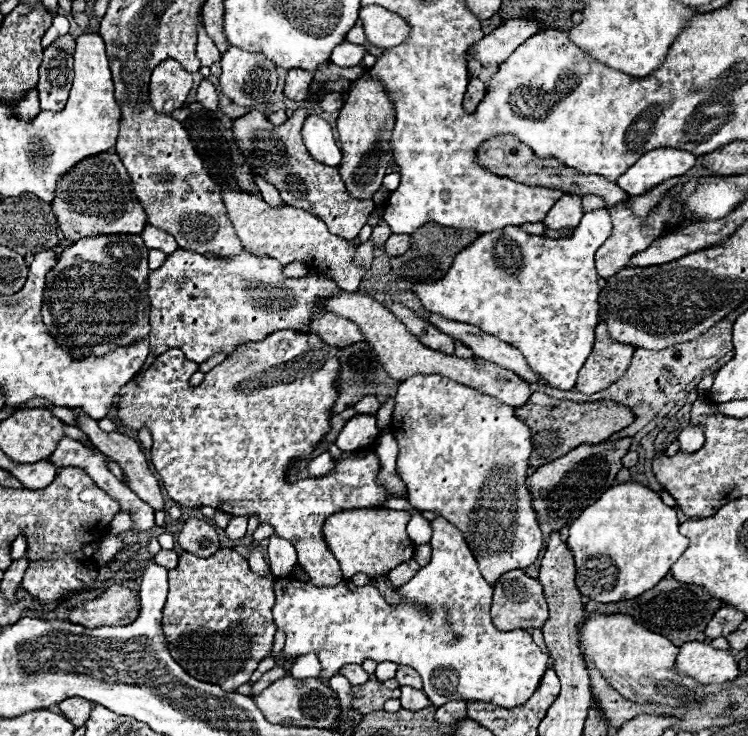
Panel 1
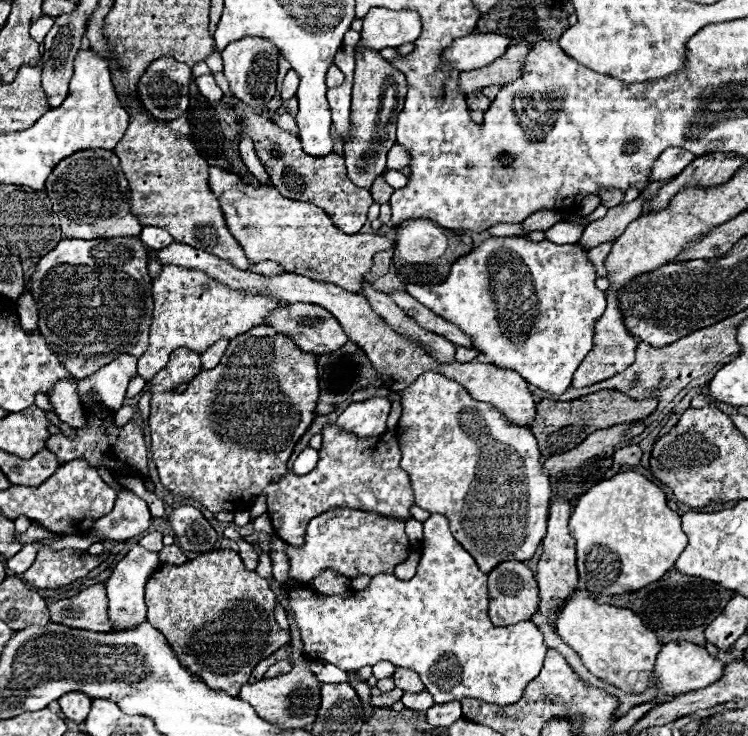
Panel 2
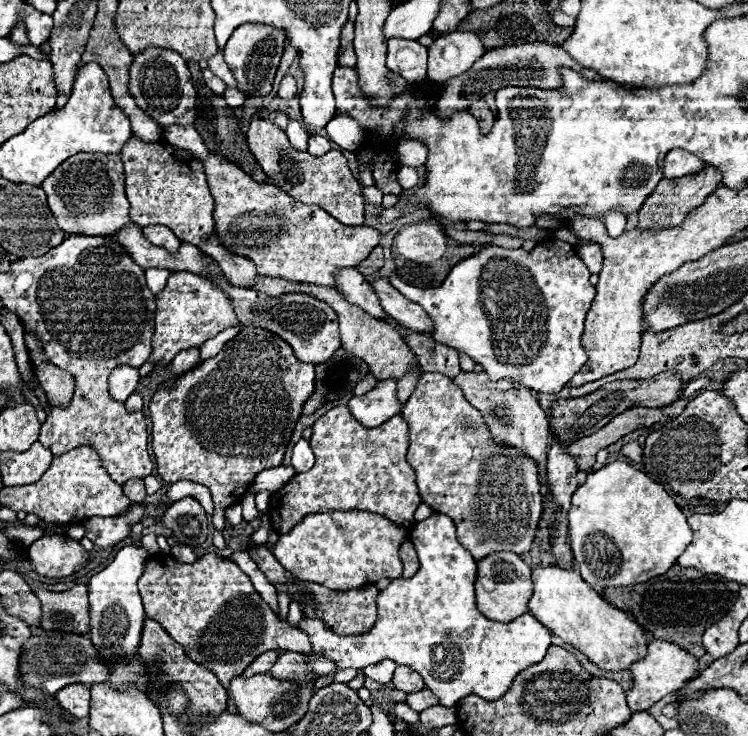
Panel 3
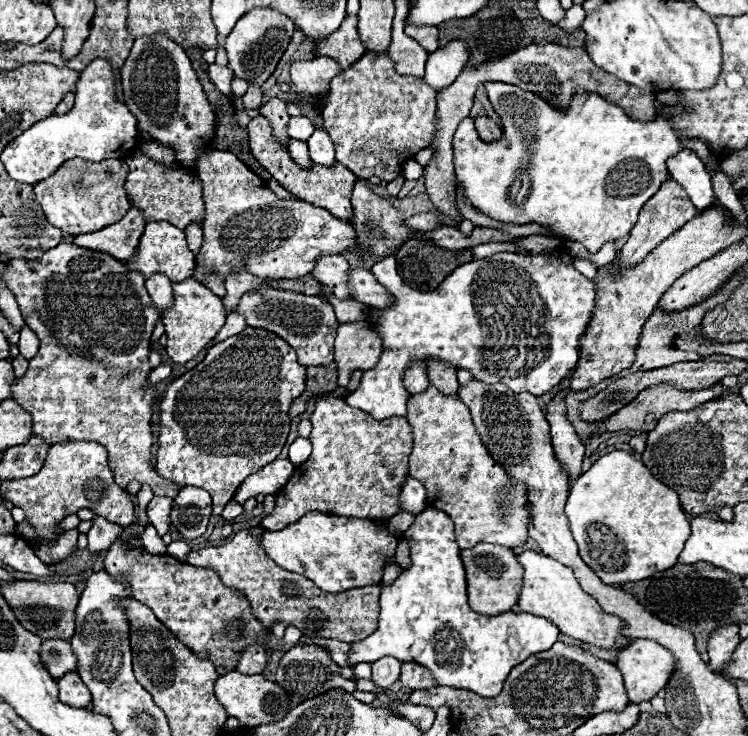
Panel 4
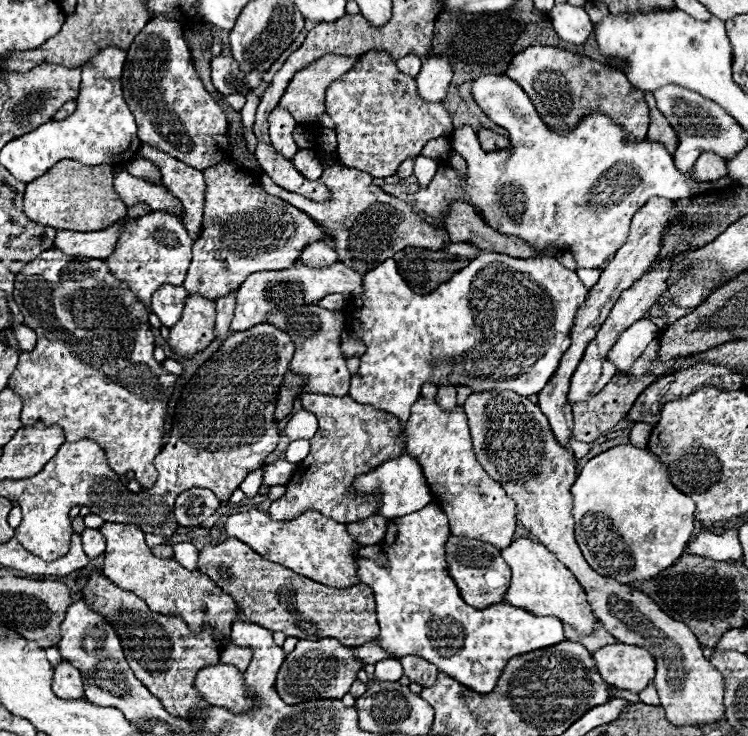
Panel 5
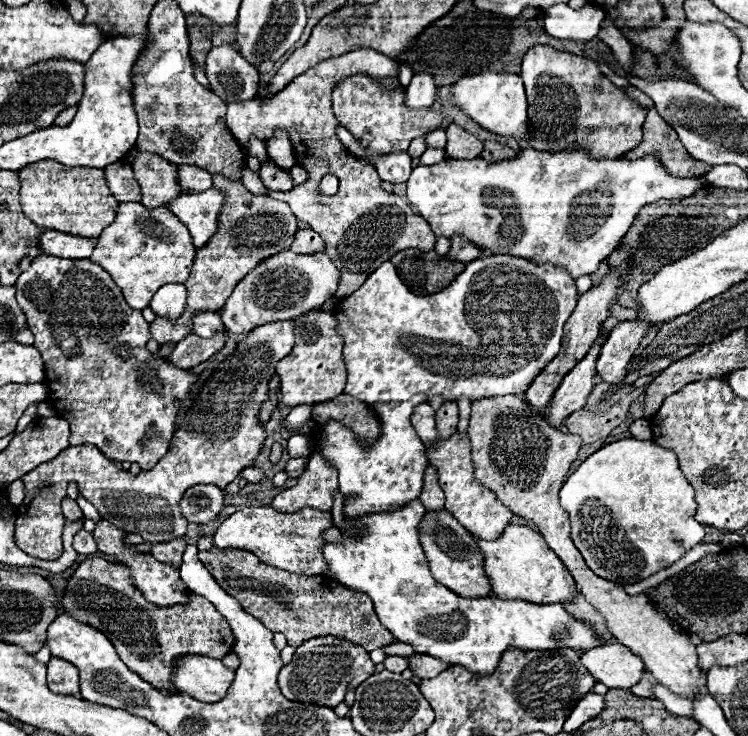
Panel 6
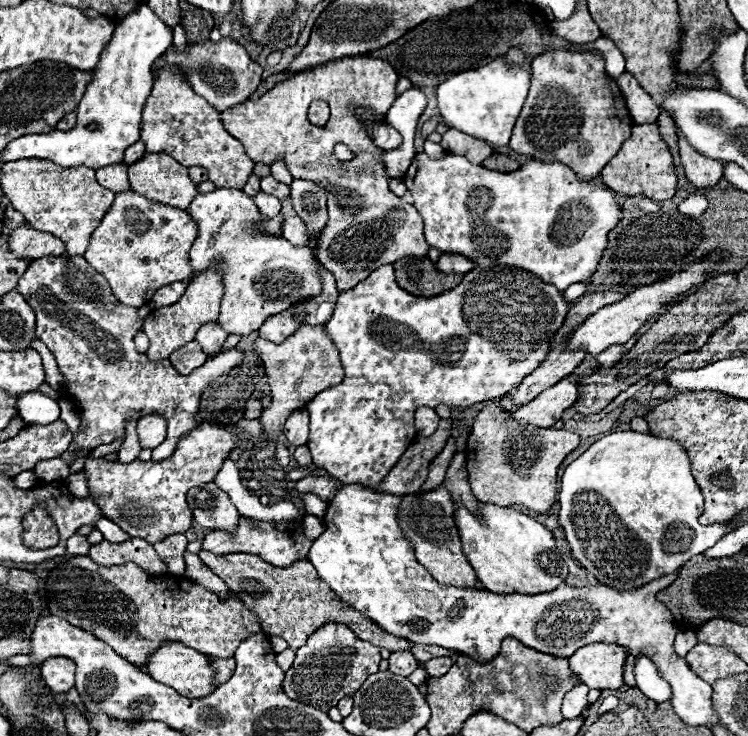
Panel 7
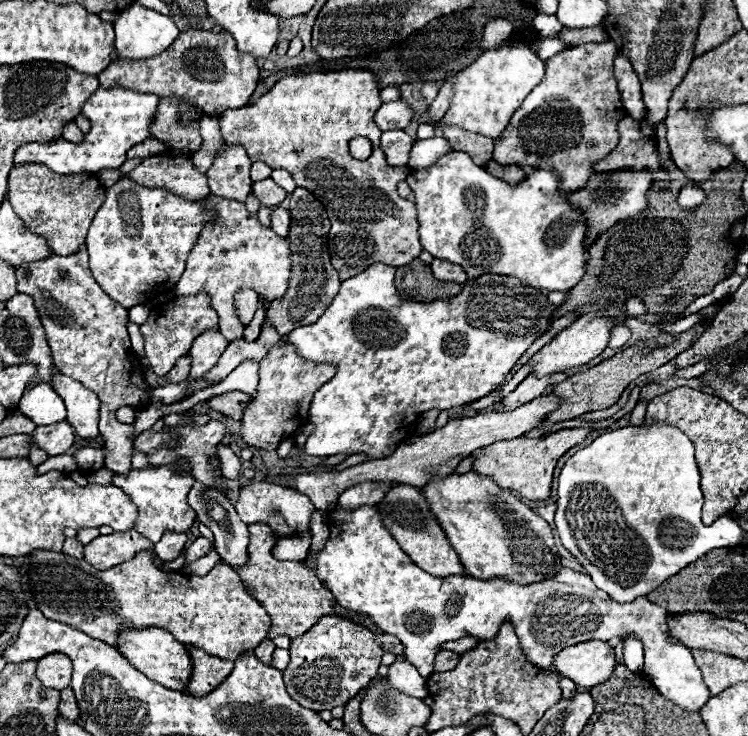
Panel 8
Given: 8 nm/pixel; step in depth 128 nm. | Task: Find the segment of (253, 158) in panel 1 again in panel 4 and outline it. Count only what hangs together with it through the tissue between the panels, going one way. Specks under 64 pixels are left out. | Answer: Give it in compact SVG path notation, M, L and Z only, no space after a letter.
M262 116L250 120L250 124L248 124L248 136L250 136L250 150L252 150L254 158L272 174L272 178L282 188L286 188L288 192L292 192L298 200L304 200L304 202L310 202L314 206L326 208L332 216L336 216L340 220L350 220L352 218L352 202L350 200L352 200L352 184L354 184L356 176L346 166L342 166L340 162L336 162L332 166L312 164L310 170L300 168L292 160L290 152L276 140L276 136L272 132L272 126Z

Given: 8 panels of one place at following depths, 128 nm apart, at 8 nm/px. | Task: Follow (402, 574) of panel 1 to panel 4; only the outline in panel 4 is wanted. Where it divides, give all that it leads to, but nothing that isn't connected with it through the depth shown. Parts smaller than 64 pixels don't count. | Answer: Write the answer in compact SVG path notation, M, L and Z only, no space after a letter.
M406 540L398 542L398 550L396 550L396 562L400 564L400 568L410 568L410 548Z

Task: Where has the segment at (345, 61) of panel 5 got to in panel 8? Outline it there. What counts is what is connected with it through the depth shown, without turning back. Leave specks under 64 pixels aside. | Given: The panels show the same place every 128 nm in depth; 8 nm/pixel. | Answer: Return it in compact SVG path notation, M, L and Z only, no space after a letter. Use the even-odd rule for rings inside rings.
M348 68L326 74L314 72L308 76L284 76L252 106L226 110L218 118L220 134L226 144L244 146L252 162L264 162L270 168L288 170L298 186L308 188L320 202L324 202L332 222L332 230L328 234L328 252L342 282L364 272L364 268L376 262L402 266L412 262L412 258L418 258L422 252L418 242L416 206L396 194L396 184L406 180L408 168L392 168L386 164L386 156L380 150L382 130L374 124L374 114L376 108L380 108L380 102L382 98L376 74L362 68ZM358 136L366 136L372 142L372 154L368 160L356 160L348 152L348 142Z

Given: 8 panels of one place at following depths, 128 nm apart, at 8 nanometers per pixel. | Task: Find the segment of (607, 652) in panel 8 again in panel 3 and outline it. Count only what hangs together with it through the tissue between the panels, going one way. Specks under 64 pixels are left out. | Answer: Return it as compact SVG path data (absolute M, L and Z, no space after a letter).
M652 640L648 644L648 656L644 660L632 664L630 672L634 678L634 686L626 694L628 706L632 708L632 712L644 712L650 706L654 706L660 698L664 698L666 694L672 694L672 692L684 688L690 680L694 680L700 674L700 662L696 656L692 656L690 652L686 652L684 648L680 648L674 642Z

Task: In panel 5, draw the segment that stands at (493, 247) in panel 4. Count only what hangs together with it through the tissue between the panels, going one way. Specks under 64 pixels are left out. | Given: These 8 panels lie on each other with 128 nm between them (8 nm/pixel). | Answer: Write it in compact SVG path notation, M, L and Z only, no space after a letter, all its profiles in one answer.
M464 242L464 244L450 244L448 248L444 248L448 254L458 254L458 256L466 256L466 258L476 258L478 254L480 254L480 250L476 248L476 246L472 246L472 244L468 244L468 242Z

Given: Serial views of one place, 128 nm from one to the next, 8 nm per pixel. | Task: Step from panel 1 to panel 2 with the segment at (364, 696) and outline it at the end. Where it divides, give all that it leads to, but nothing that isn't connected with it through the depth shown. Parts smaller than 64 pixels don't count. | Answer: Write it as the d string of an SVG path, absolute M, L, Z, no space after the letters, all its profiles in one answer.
M376 686L374 688L370 688L370 704L374 706L374 708L382 708L382 706L392 706L394 702L398 702L400 698L402 698L402 690L398 690L398 688L394 688L394 690L390 690L390 692L382 692L382 690L378 690Z

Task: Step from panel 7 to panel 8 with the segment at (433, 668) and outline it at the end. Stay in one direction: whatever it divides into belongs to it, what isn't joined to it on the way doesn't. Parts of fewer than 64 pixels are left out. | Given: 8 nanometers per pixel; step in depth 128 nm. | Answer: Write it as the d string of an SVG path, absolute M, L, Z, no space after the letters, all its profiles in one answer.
M438 652L434 658L434 672L448 672L448 668L456 668L460 654L456 652Z

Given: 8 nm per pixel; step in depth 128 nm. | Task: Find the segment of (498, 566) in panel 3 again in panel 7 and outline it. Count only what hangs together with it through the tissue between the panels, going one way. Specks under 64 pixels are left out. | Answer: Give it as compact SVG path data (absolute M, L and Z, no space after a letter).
M442 484L440 488L424 494L408 494L402 500L400 512L398 512L398 522L408 540L414 546L416 558L426 570L438 580L440 584L446 586L458 586L458 588L476 588L476 572L468 558L464 556L460 534L454 522L454 504L448 496L446 486Z

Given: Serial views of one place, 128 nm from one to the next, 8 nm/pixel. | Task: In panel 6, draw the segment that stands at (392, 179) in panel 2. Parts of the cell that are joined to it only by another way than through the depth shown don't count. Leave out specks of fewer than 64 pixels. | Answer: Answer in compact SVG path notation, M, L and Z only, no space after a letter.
M426 150L422 156L420 156L420 164L422 166L432 166L432 164L438 164L446 160L446 154L442 150Z

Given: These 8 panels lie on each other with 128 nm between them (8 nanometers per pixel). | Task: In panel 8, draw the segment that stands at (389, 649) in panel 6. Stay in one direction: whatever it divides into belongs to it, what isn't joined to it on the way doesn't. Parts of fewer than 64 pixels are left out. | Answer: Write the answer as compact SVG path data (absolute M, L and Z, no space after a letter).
M466 636L466 638L460 638L460 640L456 640L456 642L446 642L446 644L442 644L442 648L438 648L438 652L440 652L440 650L452 650L452 652L464 654L464 652L476 648L476 644L478 644L478 642L476 642L472 636Z

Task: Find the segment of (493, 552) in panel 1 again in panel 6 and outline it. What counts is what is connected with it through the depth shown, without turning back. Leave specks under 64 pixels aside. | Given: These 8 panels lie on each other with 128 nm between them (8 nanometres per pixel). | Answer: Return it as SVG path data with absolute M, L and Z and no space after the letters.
M426 402L418 404L412 412L412 426L418 432L422 444L426 446L426 458L428 464L436 468L440 488L446 494L446 510L456 516L456 520L476 538L482 540L498 540L504 534L504 528L510 524L512 512L498 502L496 494L488 488L480 486L480 482L474 478L474 462L472 462L472 446L466 434L460 434L458 430L442 440L436 432L436 420L434 420L434 408Z

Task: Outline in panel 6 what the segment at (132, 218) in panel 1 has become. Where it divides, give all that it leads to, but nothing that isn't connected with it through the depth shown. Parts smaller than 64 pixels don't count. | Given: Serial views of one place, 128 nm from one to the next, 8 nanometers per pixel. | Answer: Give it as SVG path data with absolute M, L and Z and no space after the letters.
M42 160L20 172L20 204L24 214L40 228L52 228L84 238L98 238L116 218L118 200L110 194L100 168L68 168L56 160Z

